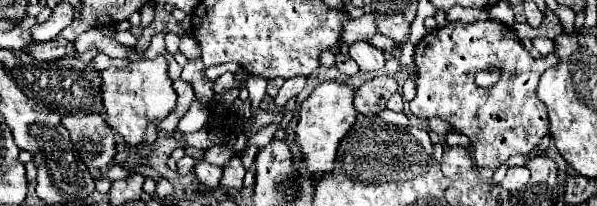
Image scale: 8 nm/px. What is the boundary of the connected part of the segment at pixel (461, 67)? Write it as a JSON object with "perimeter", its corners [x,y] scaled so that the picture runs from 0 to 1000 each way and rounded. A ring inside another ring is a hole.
{"perimeter":[[[811,97],[811,107],[757,107],[740,136],[720,146],[697,223],[693,252],[697,301],[697,466],[687,495],[687,544],[700,573],[724,573],[734,563],[760,612],[764,641],[781,650],[794,709],[794,786],[801,835],[811,864],[824,864],[827,825],[841,806],[861,748],[884,748],[891,738],[905,680],[918,650],[918,534],[911,495],[901,476],[898,427],[901,388],[915,330],[931,320],[931,272],[905,272],[891,282],[884,243],[874,223],[864,155],[841,107]],[[807,340],[838,340],[838,388],[821,427],[804,427],[794,398],[794,369]]]}

